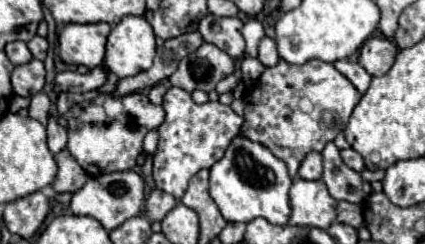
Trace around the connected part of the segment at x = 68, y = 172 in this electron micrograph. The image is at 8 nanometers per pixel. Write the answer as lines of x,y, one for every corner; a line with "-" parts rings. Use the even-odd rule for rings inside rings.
68,150
58,154
56,164
58,164
58,174
52,182
52,188
56,192
60,192
60,194
62,192
74,192
86,184
88,174
78,166
78,162
74,162
74,158
70,158

